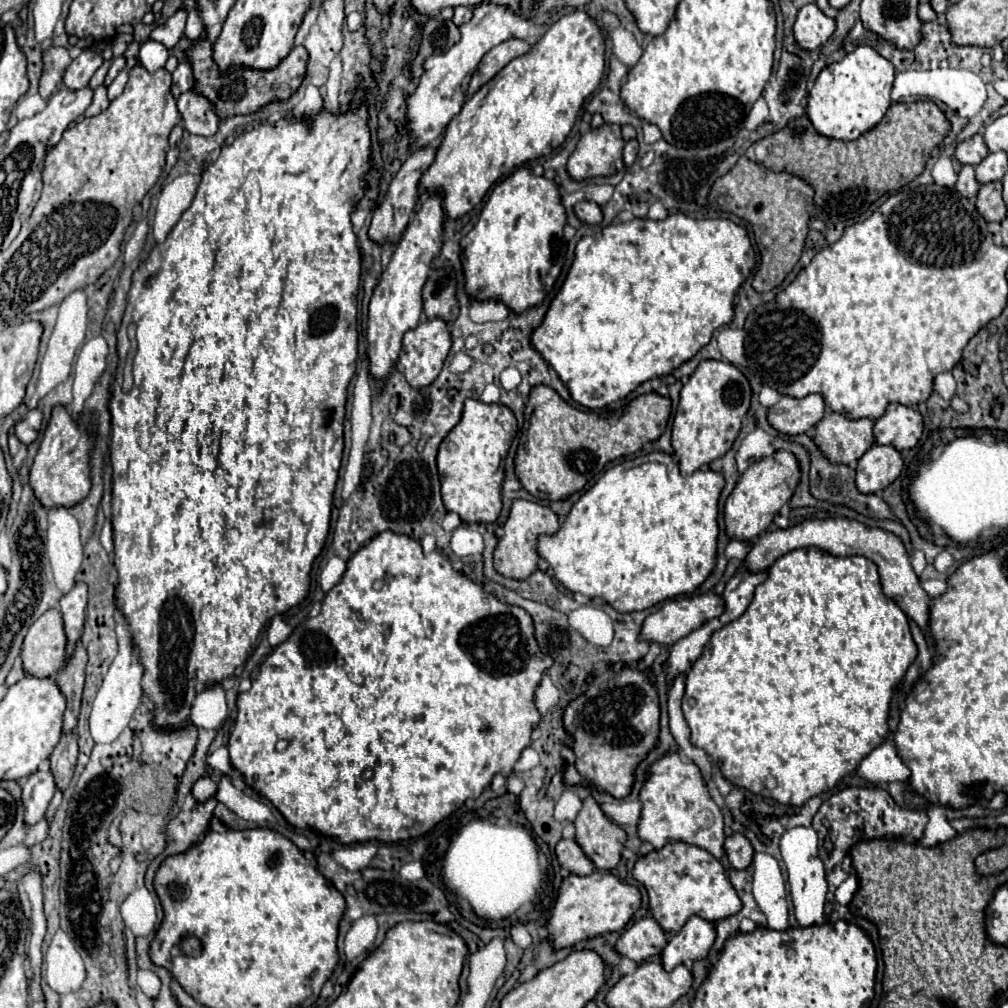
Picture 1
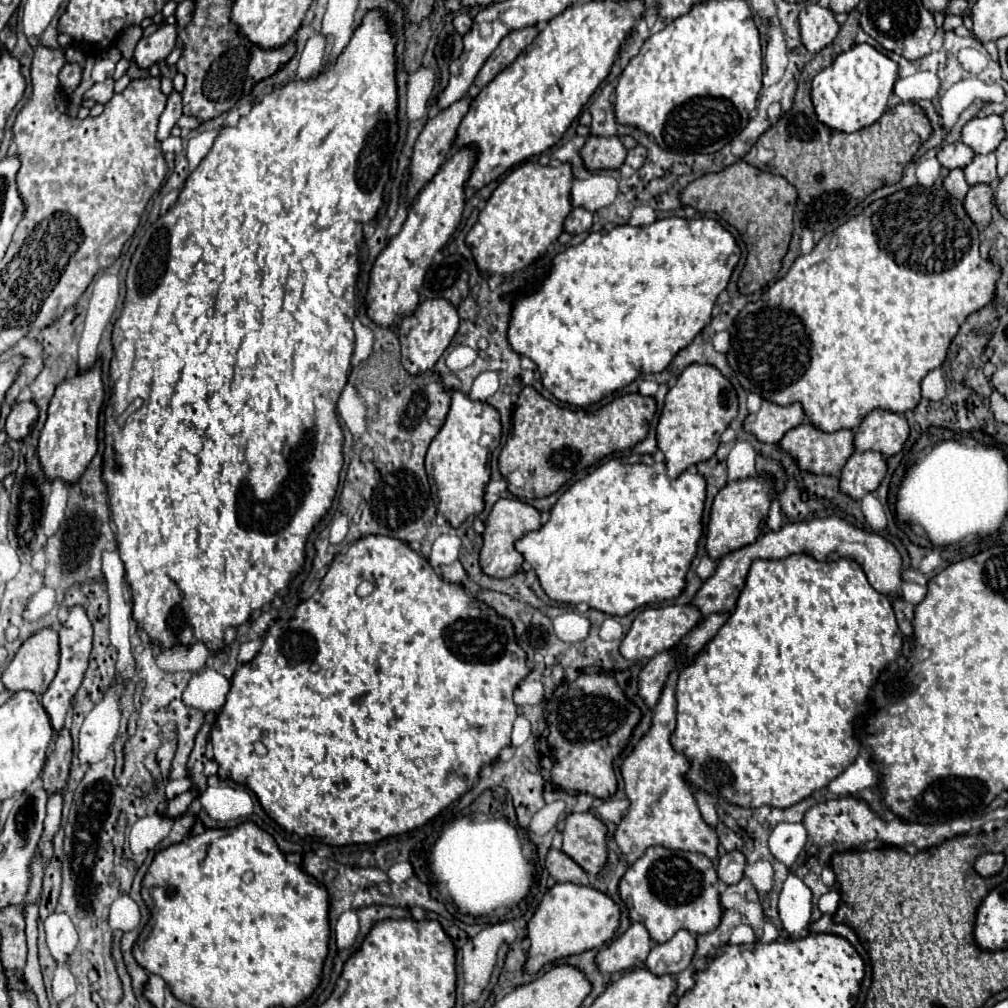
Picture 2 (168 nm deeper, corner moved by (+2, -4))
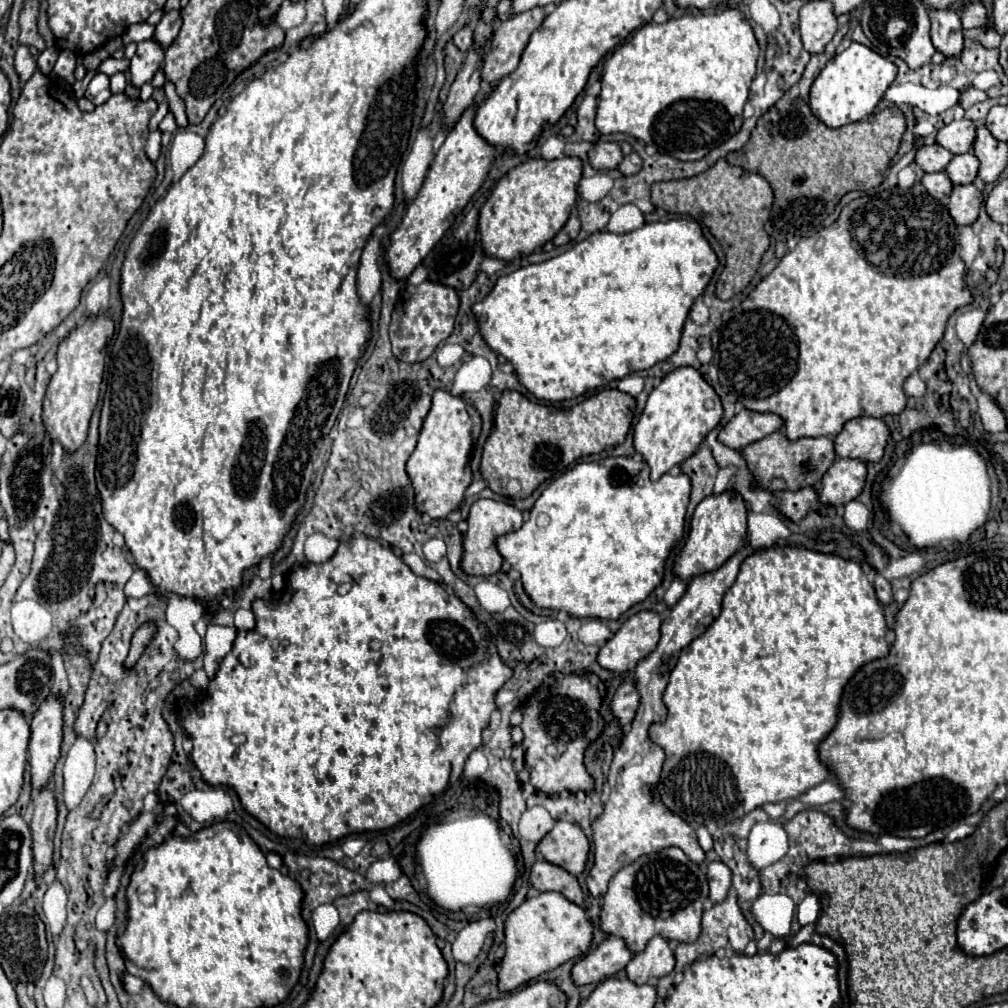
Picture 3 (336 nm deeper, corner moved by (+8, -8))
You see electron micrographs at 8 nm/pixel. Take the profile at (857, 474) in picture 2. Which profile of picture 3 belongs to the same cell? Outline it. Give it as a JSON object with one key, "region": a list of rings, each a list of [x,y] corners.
{"region":[[[838,458],[822,478],[820,502],[840,506],[858,498],[864,490],[866,474],[866,462],[856,458]]]}

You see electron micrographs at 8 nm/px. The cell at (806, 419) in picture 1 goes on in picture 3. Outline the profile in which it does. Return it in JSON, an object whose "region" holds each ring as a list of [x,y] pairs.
{"region":[[[744,408],[720,430],[718,440],[730,448],[740,450],[752,442],[766,438],[768,434],[780,430],[782,426],[784,426],[784,420],[778,414],[754,412]]]}

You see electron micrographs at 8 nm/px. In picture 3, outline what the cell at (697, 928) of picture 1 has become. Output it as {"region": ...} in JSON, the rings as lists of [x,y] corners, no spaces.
{"region":[[[654,936],[644,952],[634,954],[632,962],[626,966],[626,972],[632,982],[644,984],[646,980],[658,980],[670,974],[674,966],[676,956],[674,950],[670,948],[670,942],[662,936]]]}

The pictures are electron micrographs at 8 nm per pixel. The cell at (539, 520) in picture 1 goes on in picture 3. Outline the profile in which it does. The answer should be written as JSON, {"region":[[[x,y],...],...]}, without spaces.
{"region":[[[478,500],[470,508],[470,516],[466,522],[468,522],[468,530],[464,534],[464,558],[460,562],[460,568],[472,576],[492,576],[492,574],[500,572],[504,558],[500,556],[500,552],[496,548],[496,538],[518,530],[524,524],[522,512],[506,502]]]}

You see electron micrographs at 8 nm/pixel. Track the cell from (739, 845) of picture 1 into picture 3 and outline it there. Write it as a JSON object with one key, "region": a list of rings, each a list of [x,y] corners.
{"region":[[[712,862],[708,866],[708,882],[710,882],[710,900],[720,902],[728,896],[732,886],[732,872],[724,862]]]}

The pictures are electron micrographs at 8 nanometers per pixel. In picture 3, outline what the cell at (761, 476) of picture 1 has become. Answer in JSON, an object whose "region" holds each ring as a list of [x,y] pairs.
{"region":[[[726,490],[720,496],[704,498],[694,510],[688,540],[680,556],[676,558],[674,564],[676,576],[682,580],[690,580],[692,576],[720,568],[720,564],[724,564],[732,554],[736,554],[744,546],[744,540],[748,536],[746,522],[748,522],[748,508],[738,492]]]}

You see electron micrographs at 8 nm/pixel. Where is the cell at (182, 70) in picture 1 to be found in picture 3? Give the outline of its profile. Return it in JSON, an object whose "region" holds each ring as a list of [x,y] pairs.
{"region":[[[156,130],[156,132],[150,132],[150,136],[148,136],[146,156],[148,156],[152,162],[156,162],[158,156],[160,156],[160,132],[158,132],[158,130]]]}

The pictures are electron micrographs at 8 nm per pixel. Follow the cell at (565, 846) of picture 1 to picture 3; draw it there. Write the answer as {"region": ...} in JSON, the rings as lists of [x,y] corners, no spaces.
{"region":[[[538,856],[536,864],[532,866],[530,884],[538,892],[560,892],[574,904],[580,904],[580,906],[584,904],[584,894],[576,876],[572,876],[570,872],[566,872],[556,864],[546,862],[542,856]]]}

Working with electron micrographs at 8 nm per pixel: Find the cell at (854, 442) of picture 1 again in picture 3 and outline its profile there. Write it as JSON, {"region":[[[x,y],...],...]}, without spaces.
{"region":[[[782,430],[772,432],[770,436],[752,442],[744,450],[748,468],[754,472],[756,482],[766,490],[800,490],[804,486],[816,486],[826,470],[832,466],[836,452],[834,440],[828,436],[822,438],[800,438],[790,440]]]}

